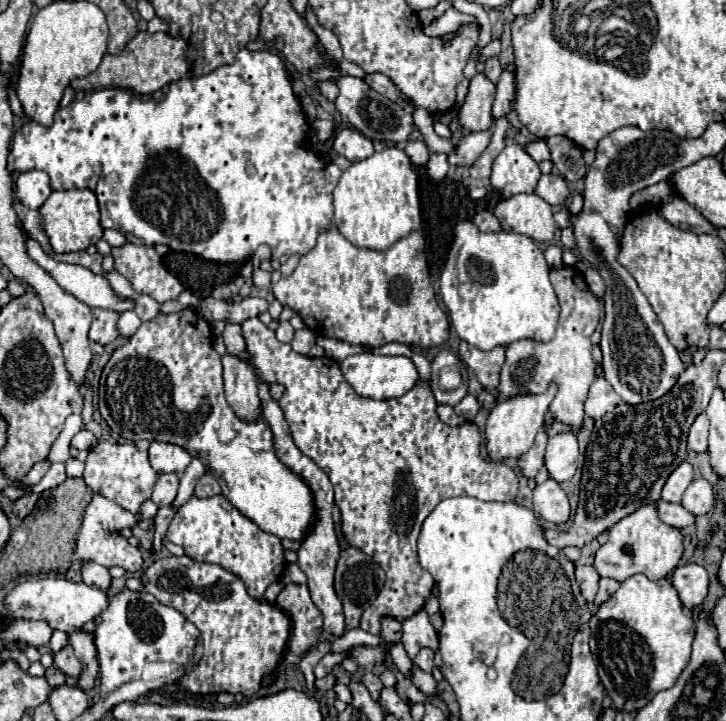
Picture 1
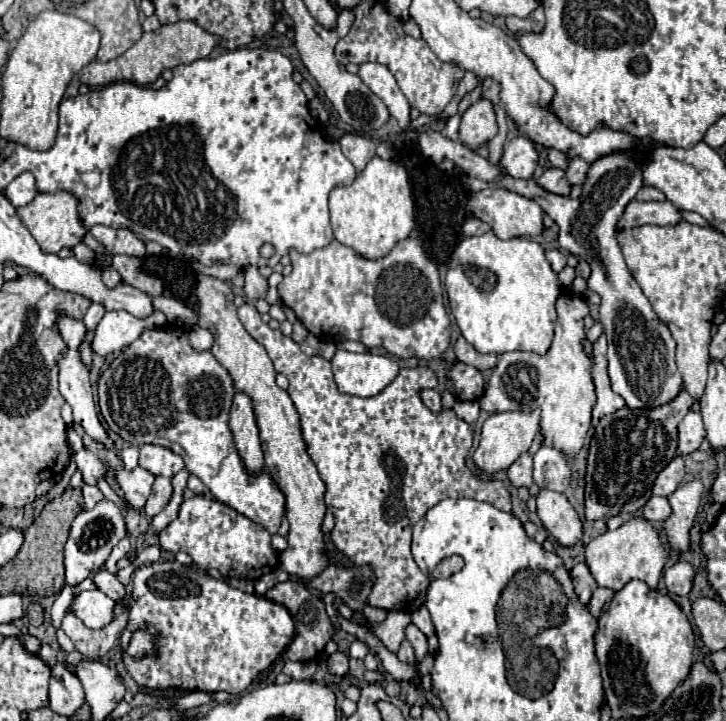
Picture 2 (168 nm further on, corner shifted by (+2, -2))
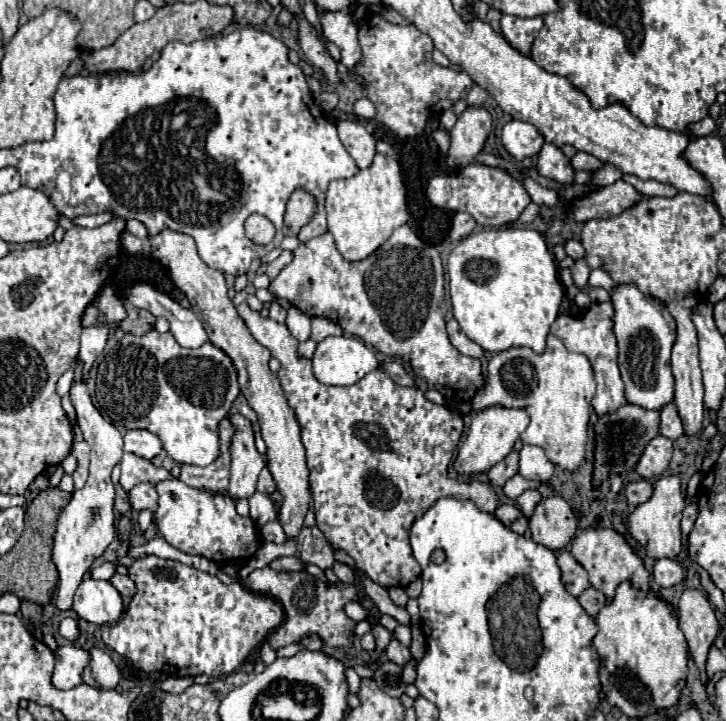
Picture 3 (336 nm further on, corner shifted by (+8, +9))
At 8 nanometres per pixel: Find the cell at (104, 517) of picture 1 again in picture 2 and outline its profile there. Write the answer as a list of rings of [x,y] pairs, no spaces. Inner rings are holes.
[[[84,484],[84,486],[82,486],[82,494],[84,494],[84,508],[86,508],[86,510],[92,510],[100,500],[104,500],[104,494],[102,494],[96,486]]]

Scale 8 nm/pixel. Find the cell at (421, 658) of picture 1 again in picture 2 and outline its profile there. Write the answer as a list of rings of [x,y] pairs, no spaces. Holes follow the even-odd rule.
[[[410,624],[410,626],[406,628],[406,638],[410,640],[410,644],[412,644],[414,652],[416,652],[416,660],[422,662],[424,656],[428,654],[428,640],[426,640],[426,636],[424,636],[414,624]]]

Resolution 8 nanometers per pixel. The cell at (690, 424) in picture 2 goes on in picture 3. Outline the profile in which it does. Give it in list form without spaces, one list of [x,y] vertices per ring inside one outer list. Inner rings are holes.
[[[668,403],[662,411],[660,411],[660,433],[668,439],[678,439],[684,435],[684,427],[682,427],[682,421],[676,413],[676,405],[674,403]]]

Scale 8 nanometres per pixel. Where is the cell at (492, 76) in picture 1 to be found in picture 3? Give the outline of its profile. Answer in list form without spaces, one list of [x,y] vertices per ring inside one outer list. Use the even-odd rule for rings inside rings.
[[[474,85],[474,87],[472,87],[472,91],[468,93],[466,101],[468,101],[468,105],[470,105],[470,107],[482,107],[482,105],[484,105],[484,101],[486,101],[486,97],[488,97],[488,93],[486,93],[484,89],[480,89],[478,85]]]

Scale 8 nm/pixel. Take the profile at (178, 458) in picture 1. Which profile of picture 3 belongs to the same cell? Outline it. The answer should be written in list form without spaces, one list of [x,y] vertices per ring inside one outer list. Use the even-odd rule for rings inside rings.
[[[132,429],[124,435],[124,451],[152,459],[162,453],[162,445],[154,433],[148,433],[146,429]]]

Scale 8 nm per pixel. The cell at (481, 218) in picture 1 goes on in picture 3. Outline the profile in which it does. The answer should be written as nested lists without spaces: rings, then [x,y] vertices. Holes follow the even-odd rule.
[[[456,213],[452,227],[450,227],[450,239],[460,241],[460,239],[468,237],[474,229],[476,229],[476,221],[468,213]]]

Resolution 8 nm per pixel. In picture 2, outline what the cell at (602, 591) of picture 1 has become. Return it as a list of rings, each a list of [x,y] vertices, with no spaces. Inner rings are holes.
[[[596,588],[594,594],[592,594],[592,600],[588,602],[590,614],[598,618],[598,616],[608,608],[612,596],[614,596],[614,590],[610,590],[610,588]]]

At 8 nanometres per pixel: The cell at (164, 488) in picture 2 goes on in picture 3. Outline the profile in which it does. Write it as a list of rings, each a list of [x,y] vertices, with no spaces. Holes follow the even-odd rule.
[[[140,483],[130,489],[128,493],[130,505],[134,511],[144,511],[144,509],[156,509],[156,491],[152,483]]]

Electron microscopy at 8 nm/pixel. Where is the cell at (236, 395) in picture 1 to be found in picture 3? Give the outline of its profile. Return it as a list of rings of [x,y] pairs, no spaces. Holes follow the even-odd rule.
[[[234,413],[230,415],[232,423],[236,425],[236,435],[232,439],[232,467],[230,467],[230,485],[228,485],[228,495],[238,501],[238,499],[248,499],[256,491],[256,481],[258,473],[264,467],[262,455],[254,447],[254,435],[252,435],[252,425],[250,421]]]

